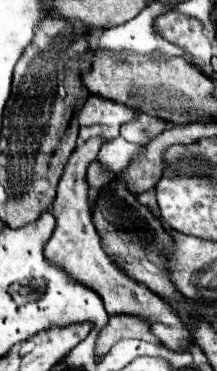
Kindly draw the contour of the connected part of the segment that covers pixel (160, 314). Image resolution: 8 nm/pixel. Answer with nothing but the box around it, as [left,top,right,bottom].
[44,137,192,349]

